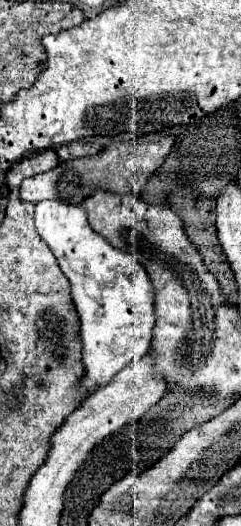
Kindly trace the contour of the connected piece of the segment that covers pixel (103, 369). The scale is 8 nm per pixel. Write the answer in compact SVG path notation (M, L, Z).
M43 200L35 204L35 228L59 262L61 272L71 284L71 298L81 318L85 378L81 388L95 392L111 382L131 360L151 348L155 326L155 292L145 268L131 254L113 248L103 236L95 234L87 212L77 204Z

